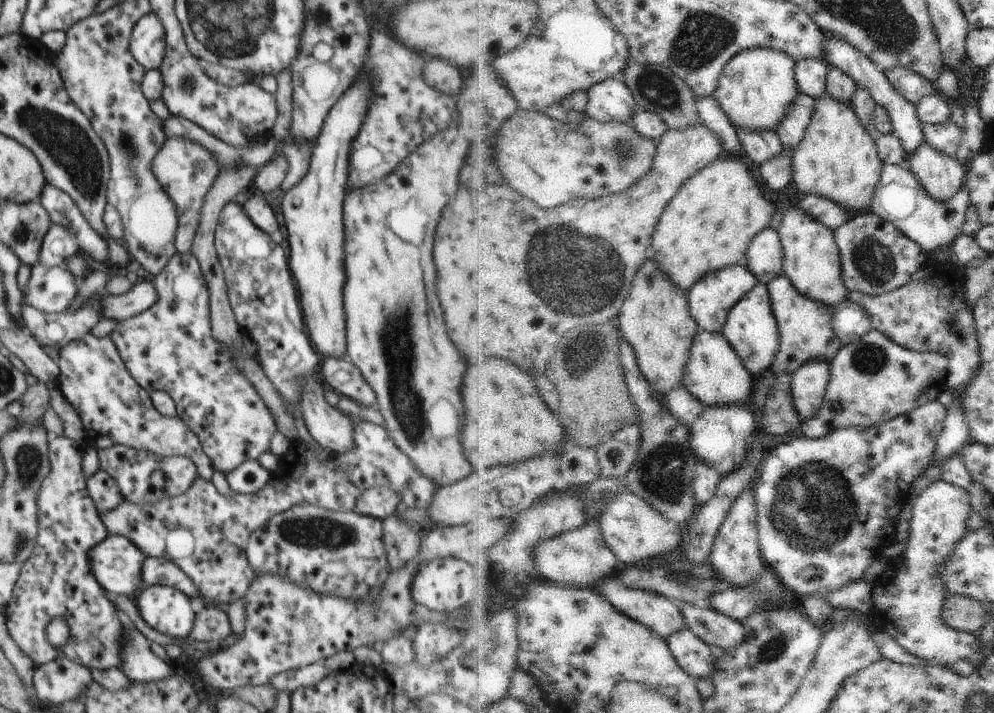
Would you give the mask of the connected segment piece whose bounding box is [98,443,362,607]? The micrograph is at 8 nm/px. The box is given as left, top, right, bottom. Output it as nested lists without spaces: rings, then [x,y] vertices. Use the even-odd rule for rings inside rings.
[[[293,443],[289,451],[279,458],[279,468],[270,472],[271,477],[268,484],[254,494],[222,495],[212,482],[198,477],[193,486],[185,493],[162,499],[151,505],[141,505],[124,500],[116,508],[98,513],[98,516],[109,535],[122,535],[129,538],[130,542],[133,542],[146,557],[160,557],[177,564],[178,568],[181,568],[197,586],[197,598],[202,601],[202,604],[206,606],[209,603],[218,603],[220,606],[227,607],[230,603],[244,597],[251,582],[254,582],[256,578],[256,573],[246,556],[246,547],[249,536],[257,528],[265,525],[274,515],[294,505],[308,503],[320,505],[331,511],[353,511],[356,501],[362,494],[362,491],[356,488],[356,485],[352,484],[337,468],[337,465],[333,464],[332,458],[322,464],[316,459],[316,453],[309,448],[300,456],[297,452],[304,452],[304,450],[296,450],[296,443]]]

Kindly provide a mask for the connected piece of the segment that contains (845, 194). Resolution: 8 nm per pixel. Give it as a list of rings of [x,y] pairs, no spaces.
[[[828,93],[818,99],[813,119],[807,137],[793,156],[795,189],[806,196],[829,197],[856,215],[872,211],[875,192],[886,166],[878,150],[877,140],[861,123],[854,105],[847,105]]]

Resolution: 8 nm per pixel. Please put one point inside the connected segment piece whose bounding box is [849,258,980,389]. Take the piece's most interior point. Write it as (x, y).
(930, 313)

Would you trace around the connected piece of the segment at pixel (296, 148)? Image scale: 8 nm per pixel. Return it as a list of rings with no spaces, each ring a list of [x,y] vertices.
[[[294,141],[283,143],[281,149],[284,156],[290,162],[290,170],[288,176],[282,184],[282,190],[288,192],[288,188],[292,188],[294,184],[298,184],[302,180],[302,176],[306,176],[308,166],[310,166],[310,158],[312,158],[312,141],[307,143],[295,143]]]

